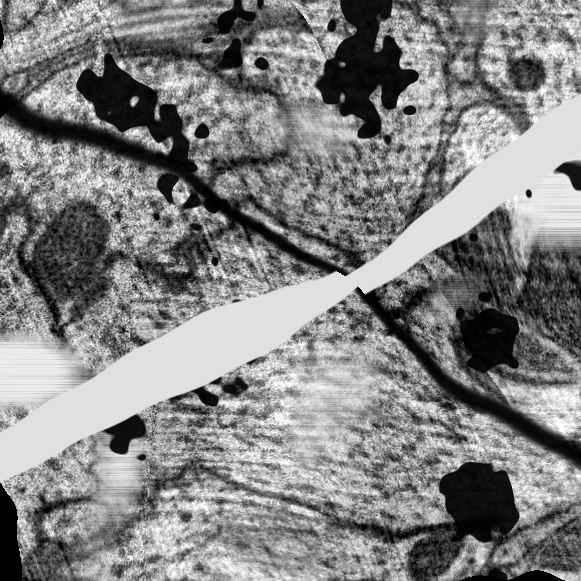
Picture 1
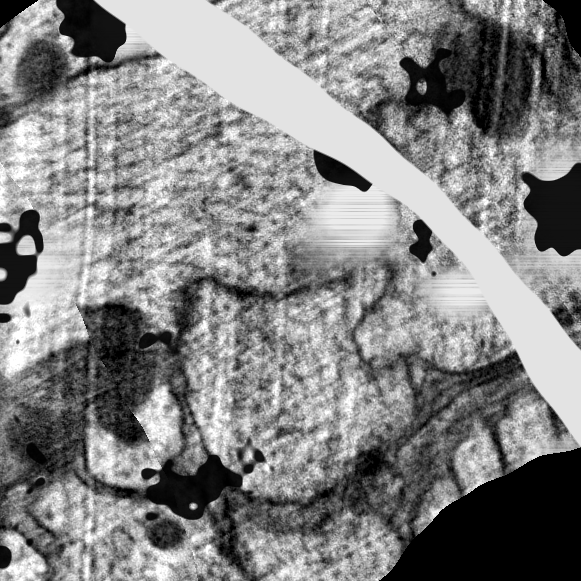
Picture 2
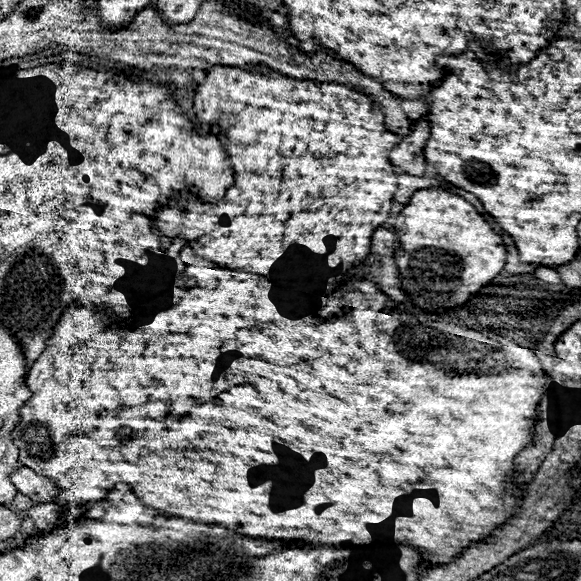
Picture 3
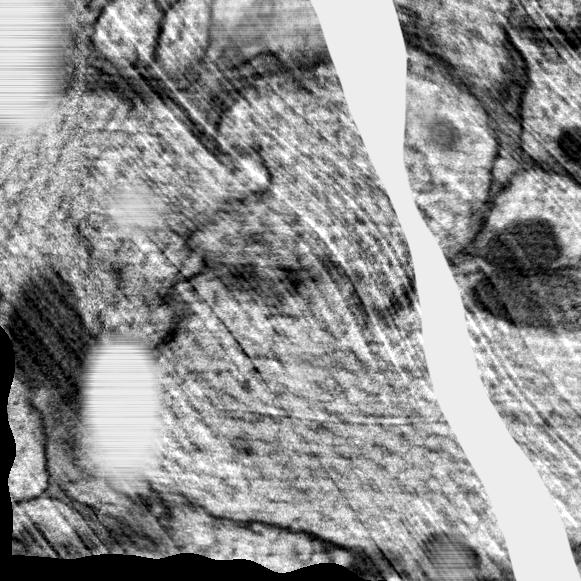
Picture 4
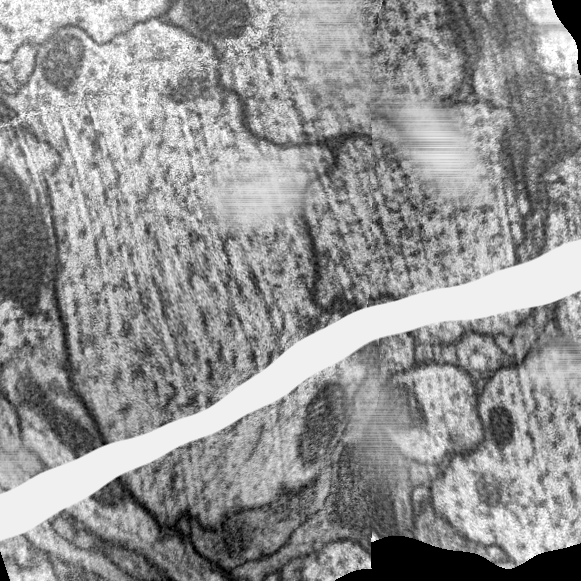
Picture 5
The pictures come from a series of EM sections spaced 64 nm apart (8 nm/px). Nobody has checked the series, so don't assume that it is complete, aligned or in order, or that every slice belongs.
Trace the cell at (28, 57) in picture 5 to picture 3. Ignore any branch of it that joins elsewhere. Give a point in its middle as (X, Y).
(36, 487)

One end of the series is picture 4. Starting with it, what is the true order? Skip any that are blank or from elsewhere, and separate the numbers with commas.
4, 2, 1, 3, 5

